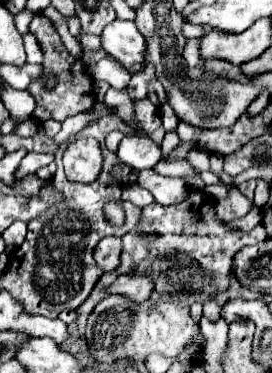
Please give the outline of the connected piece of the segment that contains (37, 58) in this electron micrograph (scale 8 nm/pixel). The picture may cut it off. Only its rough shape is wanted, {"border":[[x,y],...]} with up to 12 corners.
{"border":[[24,34],[30,64],[42,62],[42,50],[32,34]]}

